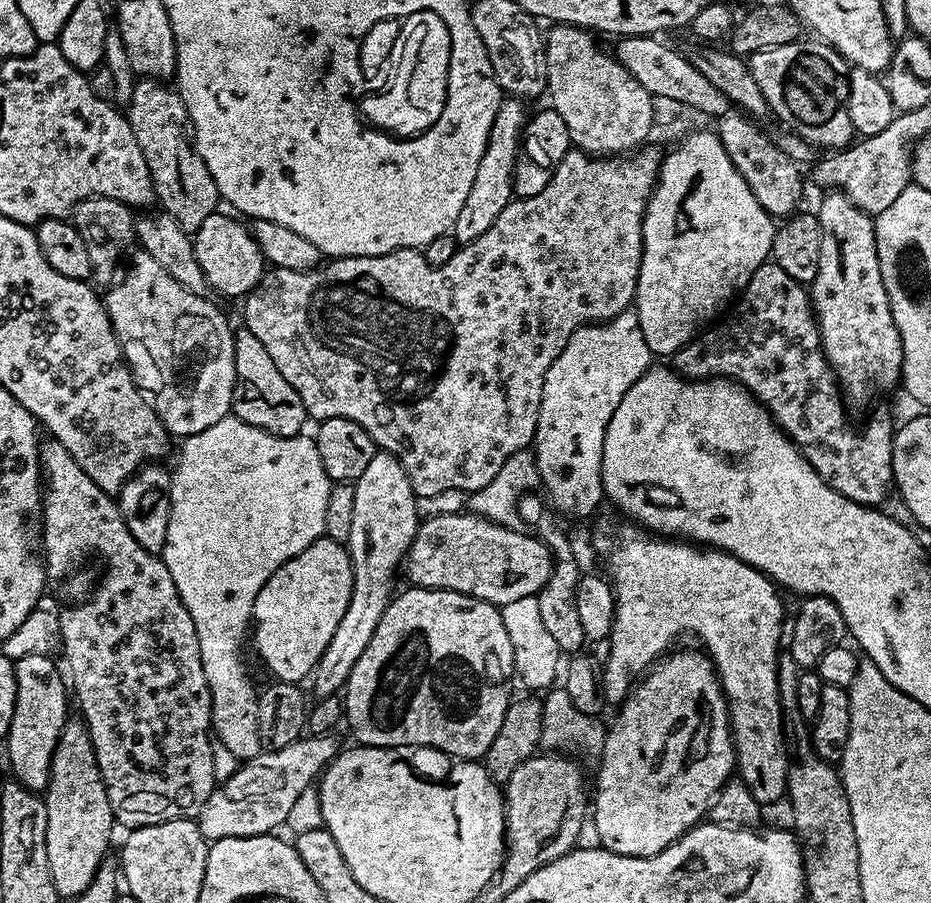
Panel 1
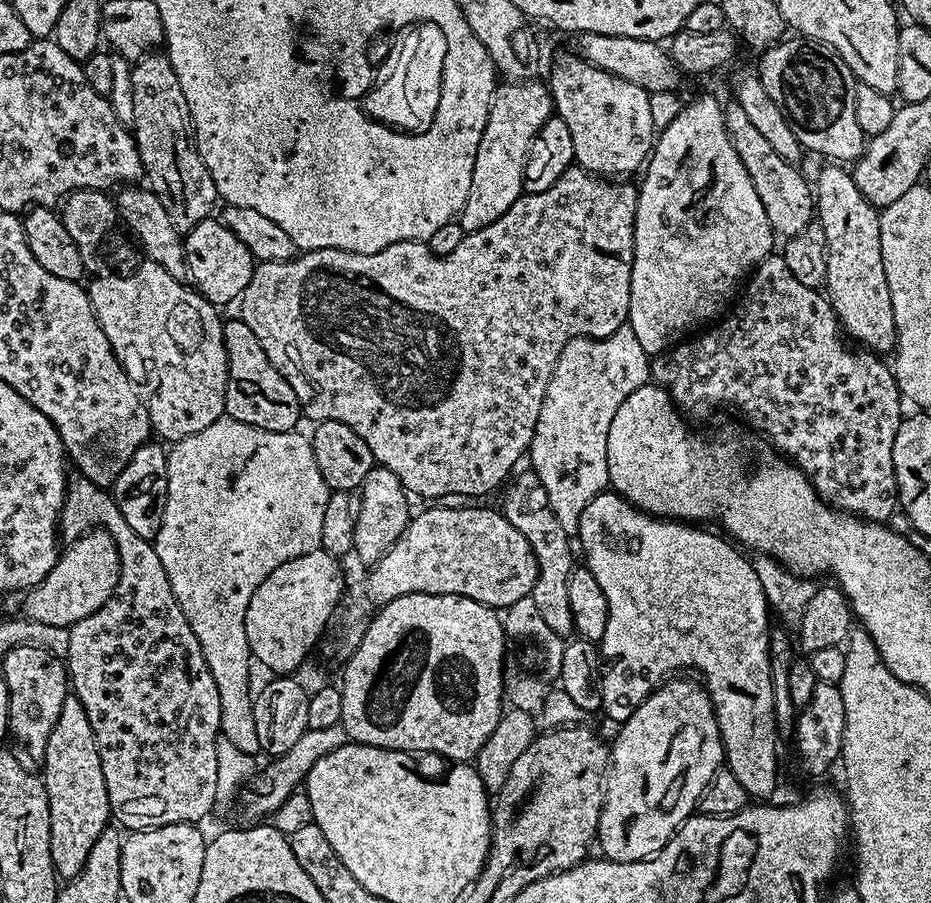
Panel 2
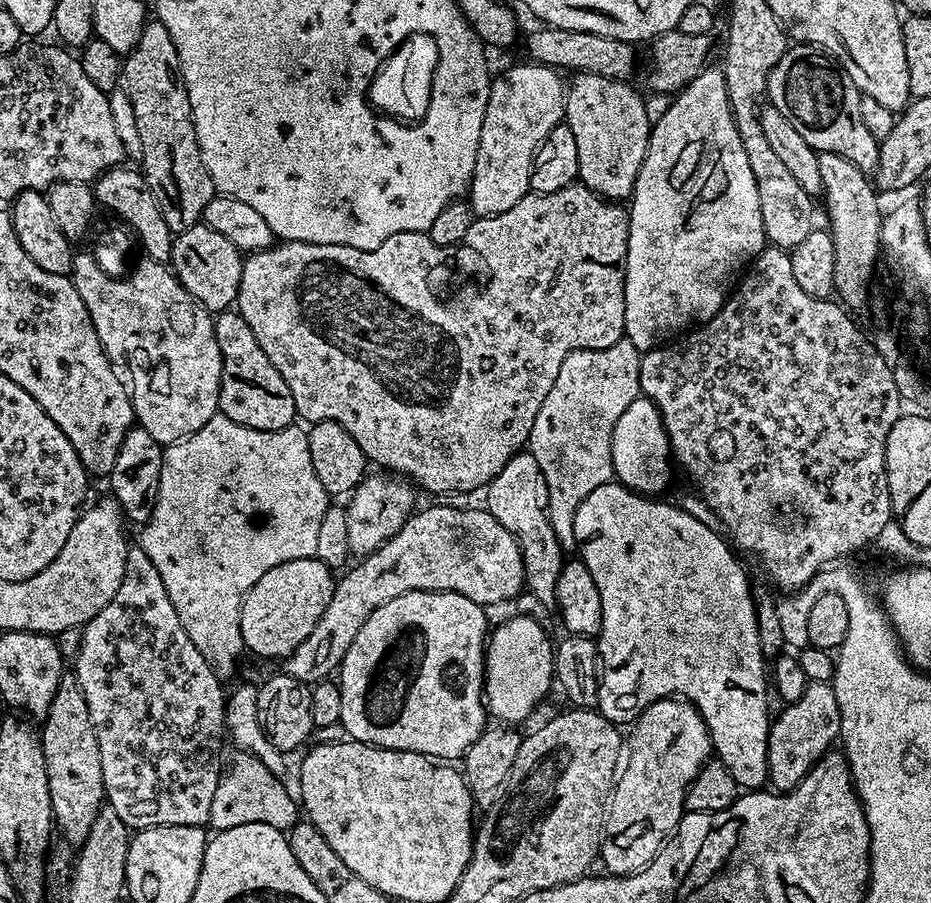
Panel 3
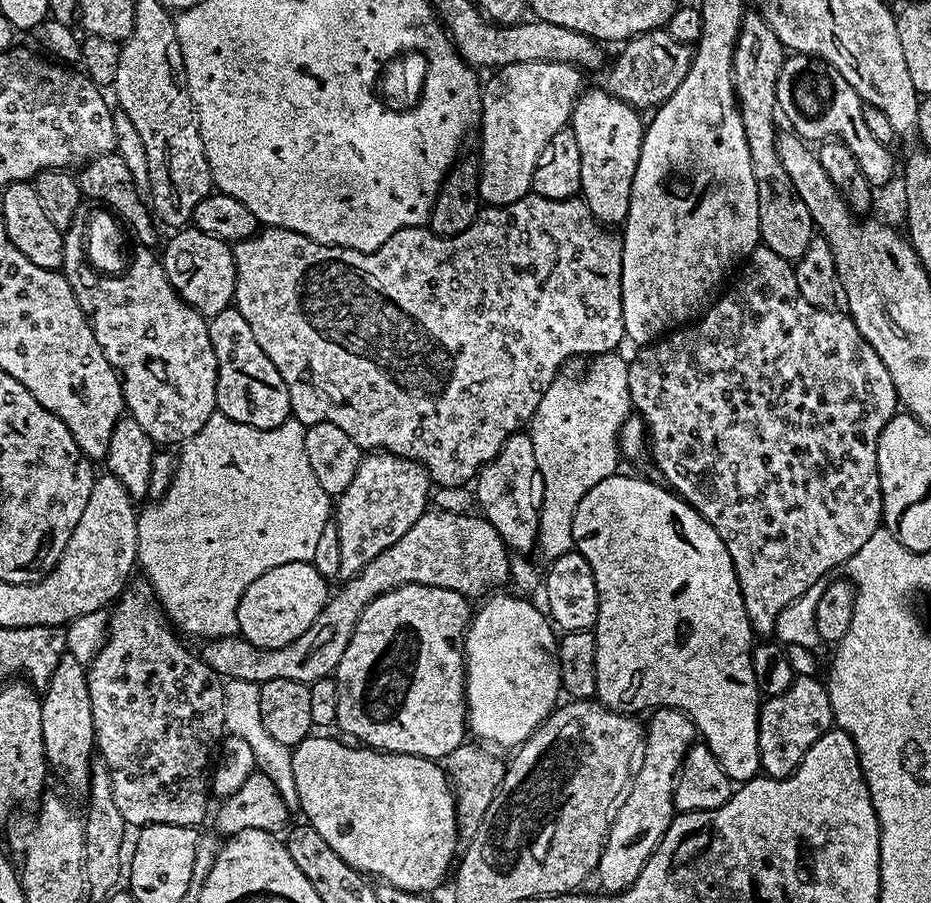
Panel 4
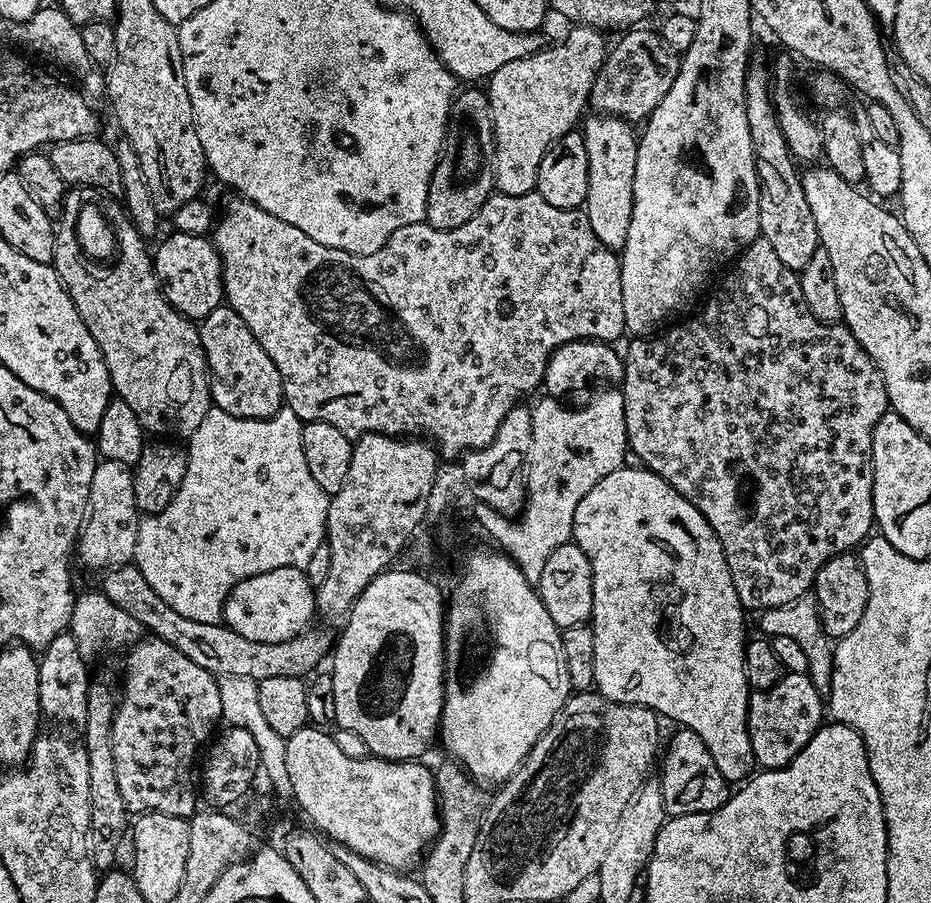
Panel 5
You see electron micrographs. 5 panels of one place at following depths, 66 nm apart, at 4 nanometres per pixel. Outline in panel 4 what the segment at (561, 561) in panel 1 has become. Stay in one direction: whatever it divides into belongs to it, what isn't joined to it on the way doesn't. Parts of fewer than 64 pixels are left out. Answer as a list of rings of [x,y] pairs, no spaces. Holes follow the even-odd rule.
[[[521,430],[511,436],[496,455],[495,466],[475,477],[476,500],[485,520],[491,522],[504,537],[509,549],[528,552],[538,544],[540,535],[540,507],[544,501],[542,474],[536,469],[532,437]]]

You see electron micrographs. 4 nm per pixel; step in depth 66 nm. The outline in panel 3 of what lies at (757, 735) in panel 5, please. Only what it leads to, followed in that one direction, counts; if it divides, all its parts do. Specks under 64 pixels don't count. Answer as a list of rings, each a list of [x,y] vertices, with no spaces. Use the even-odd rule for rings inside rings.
[[[822,682],[809,683],[802,698],[781,709],[780,717],[771,721],[768,730],[768,784],[783,794],[798,787],[812,765],[840,740],[840,715],[831,683]]]

